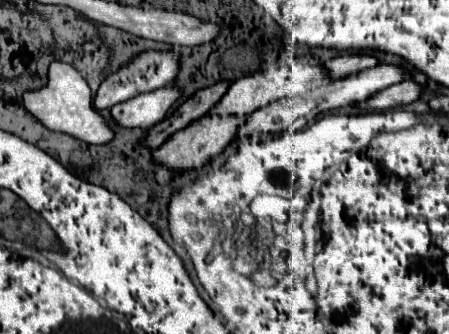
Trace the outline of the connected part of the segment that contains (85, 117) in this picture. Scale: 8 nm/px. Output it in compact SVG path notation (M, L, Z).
M52 62L50 72L48 72L48 84L42 90L26 92L24 106L50 130L72 134L78 140L84 140L88 144L106 144L114 138L114 130L92 104L92 90L90 90L88 82L70 64Z

